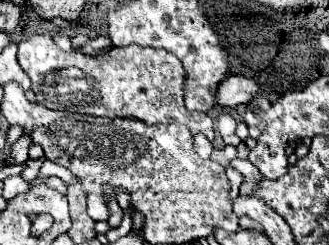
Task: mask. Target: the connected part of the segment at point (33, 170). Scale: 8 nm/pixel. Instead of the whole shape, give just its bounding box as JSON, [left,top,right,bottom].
[21,156,45,183]

